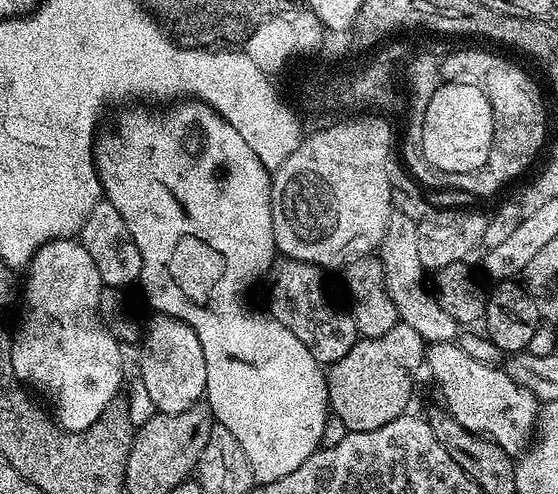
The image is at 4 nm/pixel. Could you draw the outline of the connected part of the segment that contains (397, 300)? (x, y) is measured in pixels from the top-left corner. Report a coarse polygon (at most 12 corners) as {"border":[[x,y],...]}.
{"border":[[393,210],[378,249],[399,323],[429,345],[461,325],[424,285],[415,219]]}

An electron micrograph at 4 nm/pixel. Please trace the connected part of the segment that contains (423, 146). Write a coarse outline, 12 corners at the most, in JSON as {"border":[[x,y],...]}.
{"border":[[443,84],[418,125],[422,159],[465,176],[489,160],[490,102]]}

